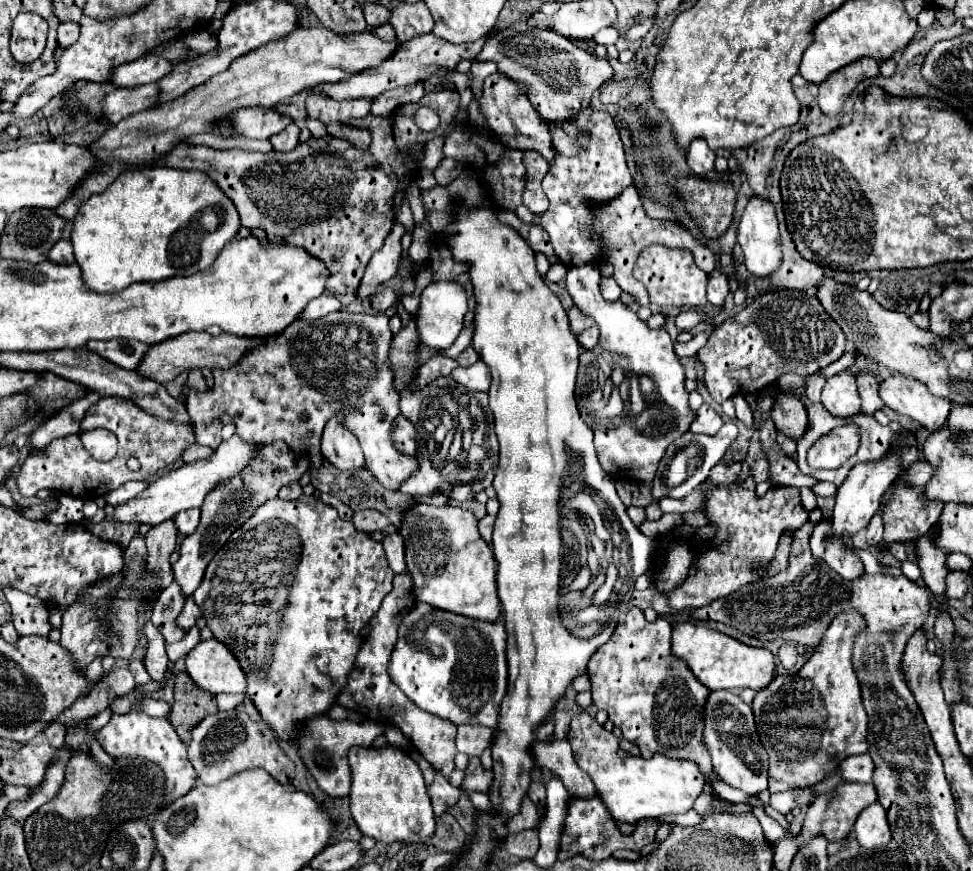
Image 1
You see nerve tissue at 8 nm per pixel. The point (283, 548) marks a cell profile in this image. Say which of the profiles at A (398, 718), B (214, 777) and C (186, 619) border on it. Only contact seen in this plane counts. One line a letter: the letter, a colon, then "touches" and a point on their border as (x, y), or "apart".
A: touches (349, 671)
B: touches (270, 728)
C: touches (196, 605)

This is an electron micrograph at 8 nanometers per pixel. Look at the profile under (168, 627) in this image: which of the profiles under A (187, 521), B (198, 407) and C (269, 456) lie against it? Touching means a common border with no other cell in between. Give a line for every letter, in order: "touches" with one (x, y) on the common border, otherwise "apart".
A: apart
B: apart
C: touches (180, 587)

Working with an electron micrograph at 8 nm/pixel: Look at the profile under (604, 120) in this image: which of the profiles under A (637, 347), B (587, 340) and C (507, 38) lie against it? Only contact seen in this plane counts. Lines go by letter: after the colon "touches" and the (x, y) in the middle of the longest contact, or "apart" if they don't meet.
A: touches (583, 264)
B: apart
C: touches (568, 116)

